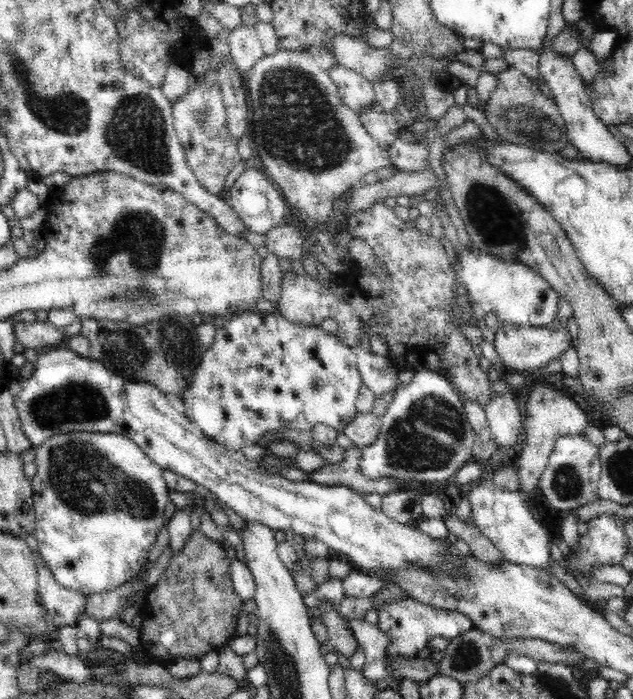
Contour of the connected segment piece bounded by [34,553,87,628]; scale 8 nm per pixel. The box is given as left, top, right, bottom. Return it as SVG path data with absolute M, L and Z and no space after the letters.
M34 553L34 561L38 569L39 600L46 609L46 615L58 628L74 625L76 620L85 614L86 595L67 590L58 584L50 567L39 553Z

